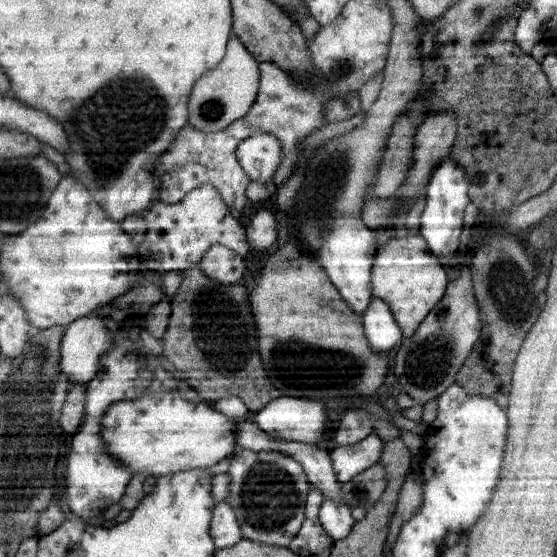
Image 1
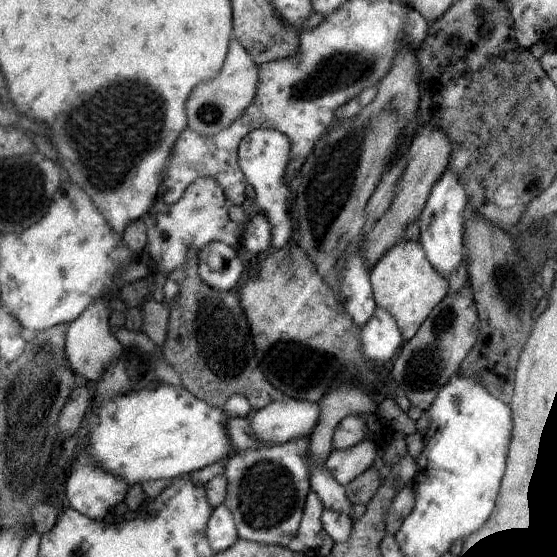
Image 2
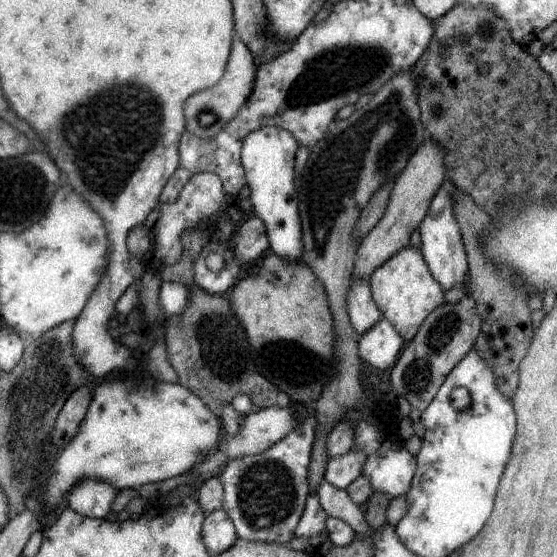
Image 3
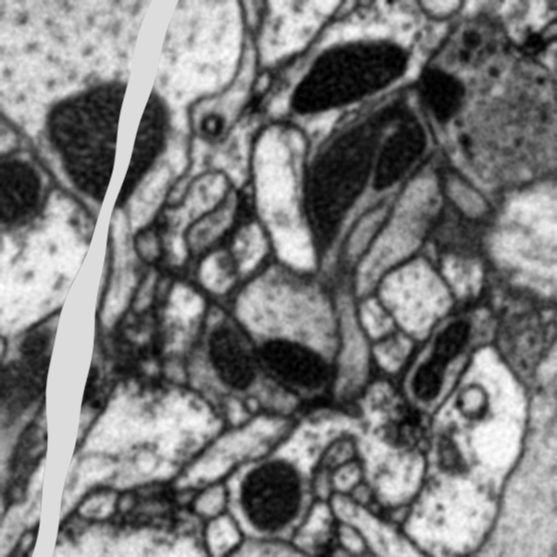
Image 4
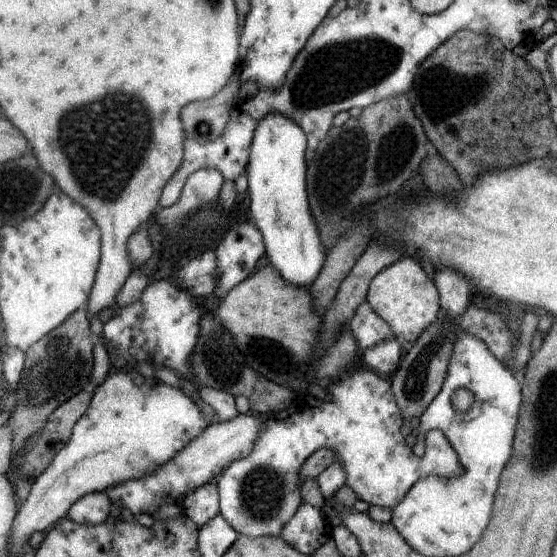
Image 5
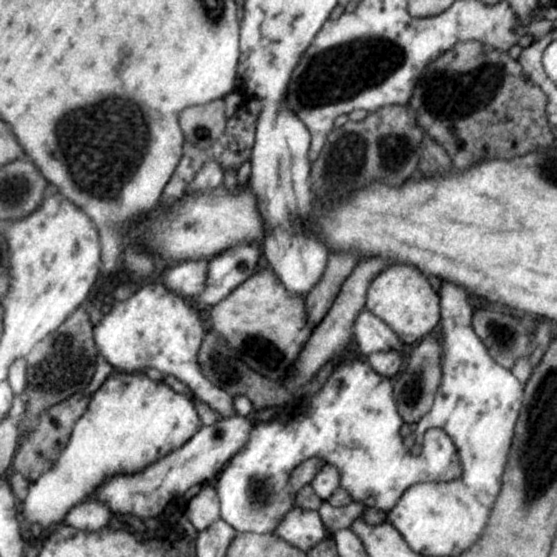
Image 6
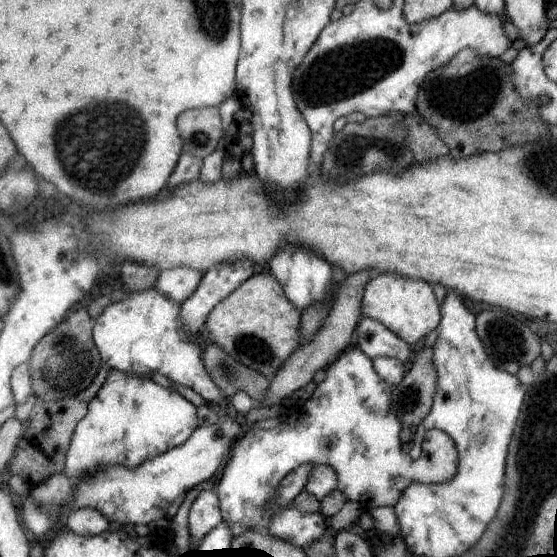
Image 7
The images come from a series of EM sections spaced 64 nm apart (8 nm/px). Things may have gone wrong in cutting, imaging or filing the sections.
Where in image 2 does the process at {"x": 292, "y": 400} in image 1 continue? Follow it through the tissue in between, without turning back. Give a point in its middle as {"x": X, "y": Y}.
{"x": 272, "y": 426}

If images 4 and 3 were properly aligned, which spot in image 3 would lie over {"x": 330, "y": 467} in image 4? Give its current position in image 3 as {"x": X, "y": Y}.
{"x": 321, "y": 465}

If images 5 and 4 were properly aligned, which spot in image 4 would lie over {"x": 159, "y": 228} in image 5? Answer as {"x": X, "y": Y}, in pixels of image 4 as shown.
{"x": 165, "y": 229}

